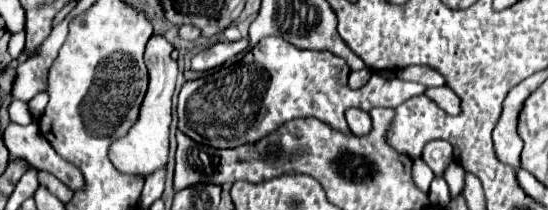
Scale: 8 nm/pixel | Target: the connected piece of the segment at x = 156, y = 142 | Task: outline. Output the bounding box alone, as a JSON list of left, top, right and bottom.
[109,36,177,176]

